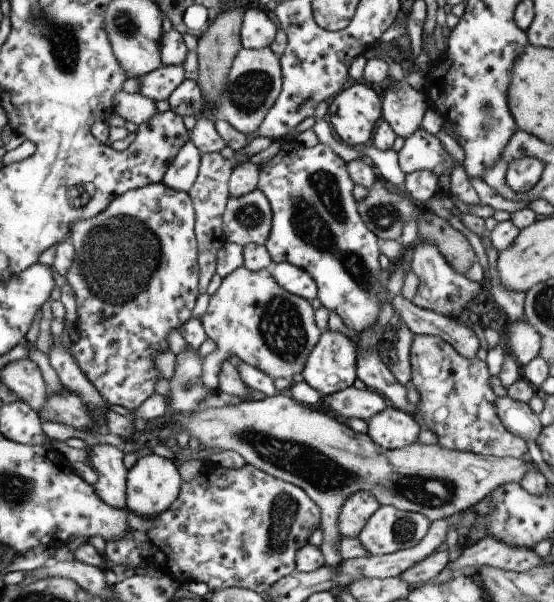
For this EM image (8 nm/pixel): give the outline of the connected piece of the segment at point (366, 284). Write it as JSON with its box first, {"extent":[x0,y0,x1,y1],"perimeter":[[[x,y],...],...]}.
{"extent":[257,139,382,341],"perimeter":[[[286,139],[281,143],[282,146],[279,152],[275,156],[272,156],[272,159],[266,162],[266,164],[261,165],[259,170],[257,189],[264,193],[272,209],[272,226],[265,247],[268,249],[274,264],[288,262],[294,264],[294,266],[298,266],[298,268],[302,268],[302,270],[306,270],[306,272],[310,272],[312,280],[316,282],[317,297],[320,299],[320,302],[329,311],[336,312],[342,319],[342,322],[344,322],[352,332],[358,334],[358,340],[360,341],[360,334],[362,334],[364,330],[373,327],[378,322],[379,314],[382,309],[382,303],[380,303],[380,290],[382,290],[380,276],[382,276],[382,268],[378,260],[381,254],[379,250],[380,242],[376,234],[370,232],[370,229],[364,224],[362,218],[360,218],[357,201],[354,199],[353,194],[355,183],[350,174],[348,174],[348,168],[346,168],[347,162],[341,156],[338,156],[328,144],[318,143],[314,147],[306,147],[297,139]]]}

